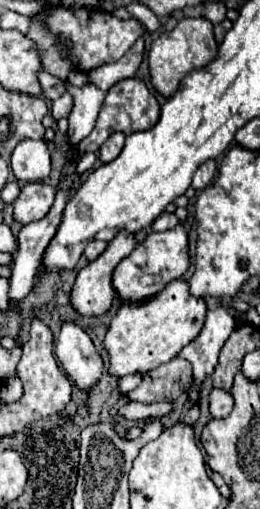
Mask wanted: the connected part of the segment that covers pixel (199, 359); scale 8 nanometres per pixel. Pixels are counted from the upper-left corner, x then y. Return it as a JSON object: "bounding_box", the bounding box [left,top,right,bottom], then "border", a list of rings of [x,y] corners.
{"bounding_box":[179,308,235,404],"border":[[[225,308],[207,312],[207,320],[201,334],[179,352],[181,358],[193,364],[193,388],[189,390],[189,404],[199,404],[203,380],[215,370],[219,350],[233,330],[235,318]]]}

